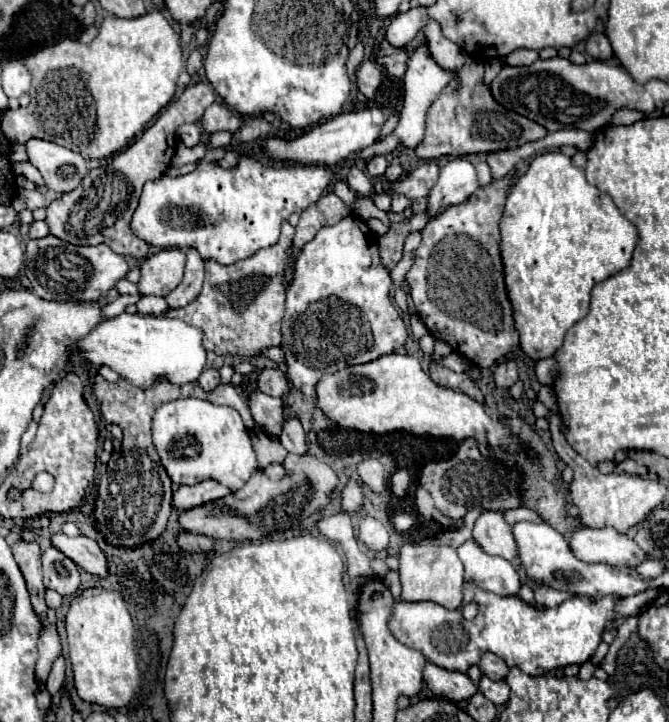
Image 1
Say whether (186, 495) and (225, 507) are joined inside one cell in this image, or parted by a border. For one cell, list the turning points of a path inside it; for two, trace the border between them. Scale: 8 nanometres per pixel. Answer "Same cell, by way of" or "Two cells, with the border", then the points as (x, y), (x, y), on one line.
Two cells, with the border (178, 513), (193, 509), (195, 506), (205, 505), (207, 502), (212, 502), (219, 498), (224, 498), (232, 491)

